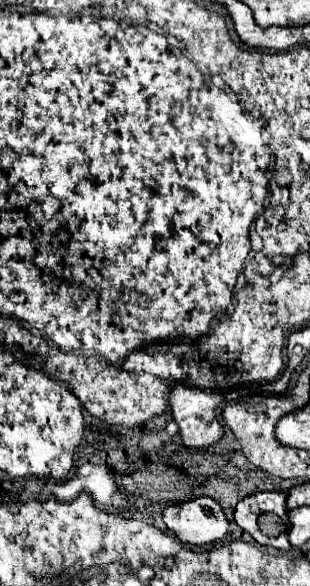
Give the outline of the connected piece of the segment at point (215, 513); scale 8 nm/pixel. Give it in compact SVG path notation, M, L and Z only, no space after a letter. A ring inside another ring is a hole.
M209 496L167 506L163 510L163 522L185 544L219 542L229 528L223 508Z

